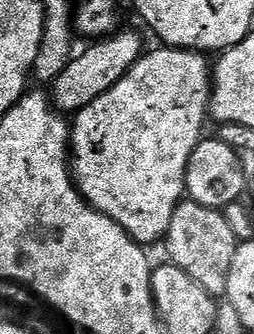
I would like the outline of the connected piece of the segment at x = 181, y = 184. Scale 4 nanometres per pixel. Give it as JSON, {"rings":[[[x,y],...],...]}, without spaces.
{"rings":[[[162,46],[161,51],[150,50],[142,54],[141,59],[132,69],[121,78],[114,87],[107,89],[103,97],[91,101],[87,109],[77,112],[71,123],[71,174],[73,182],[76,183],[81,196],[89,202],[90,207],[94,207],[99,213],[111,217],[134,241],[142,245],[157,243],[166,238],[171,225],[171,217],[175,217],[175,209],[183,202],[186,194],[185,178],[187,177],[187,165],[191,161],[191,153],[203,138],[201,130],[205,127],[205,119],[209,115],[209,96],[211,94],[211,63],[200,51],[183,51],[179,47]]]}

